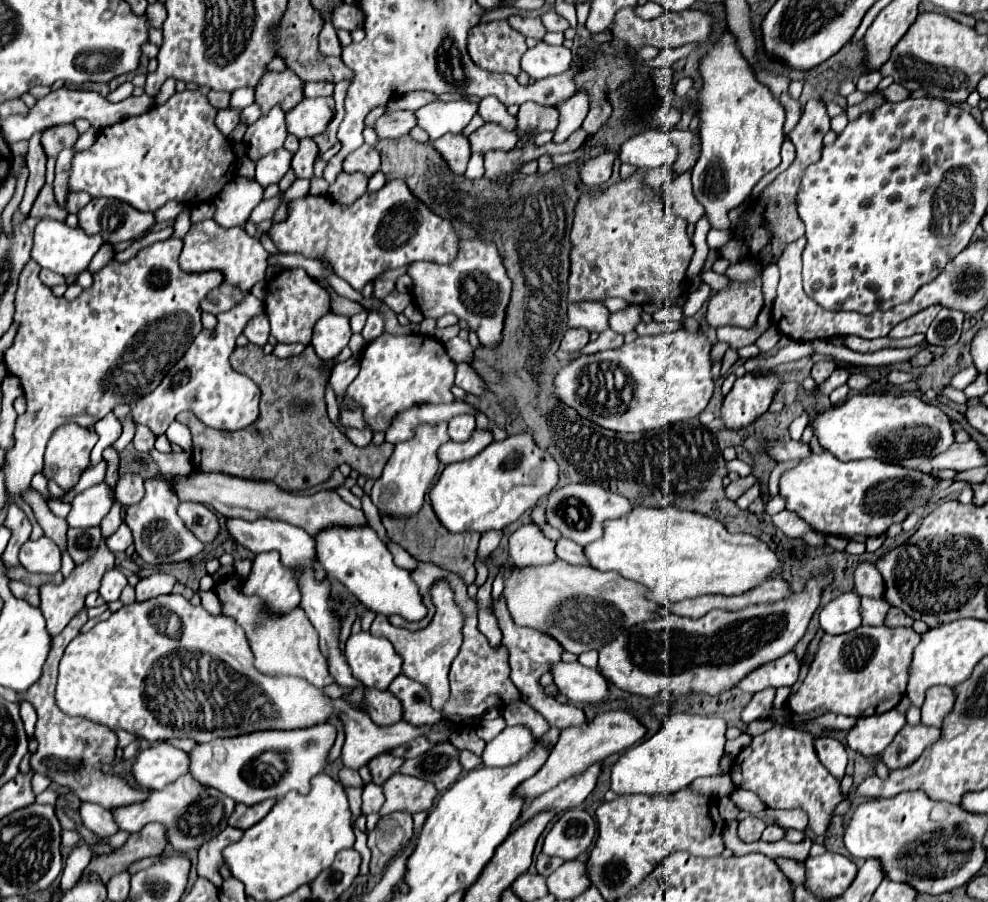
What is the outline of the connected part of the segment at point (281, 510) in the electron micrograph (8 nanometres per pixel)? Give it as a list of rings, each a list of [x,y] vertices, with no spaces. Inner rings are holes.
[[[196,472],[192,476],[170,476],[170,484],[172,492],[180,498],[180,502],[200,502],[212,506],[222,516],[236,516],[246,520],[254,520],[260,516],[278,518],[288,524],[304,528],[312,538],[318,532],[334,526],[344,526],[344,528],[366,526],[362,510],[356,510],[350,504],[346,504],[336,494],[336,490],[320,490],[312,496],[296,496],[290,492],[280,492],[276,486],[268,482],[240,480],[236,476],[228,476],[222,472]]]

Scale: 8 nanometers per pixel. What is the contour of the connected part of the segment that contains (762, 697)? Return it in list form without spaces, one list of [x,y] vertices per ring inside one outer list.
[[[766,688],[764,692],[754,694],[754,696],[752,696],[752,700],[750,700],[750,704],[742,710],[740,720],[742,720],[744,724],[750,724],[750,722],[754,722],[760,714],[768,712],[768,708],[772,708],[774,694],[776,694],[776,692],[772,692],[772,688]]]

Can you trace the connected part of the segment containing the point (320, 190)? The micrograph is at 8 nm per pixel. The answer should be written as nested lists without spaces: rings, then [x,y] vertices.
[[[312,176],[312,178],[310,178],[310,190],[308,190],[308,194],[310,194],[310,196],[326,196],[326,192],[328,192],[326,180]]]

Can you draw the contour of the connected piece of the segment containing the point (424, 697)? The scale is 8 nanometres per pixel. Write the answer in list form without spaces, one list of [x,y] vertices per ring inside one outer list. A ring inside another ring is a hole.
[[[404,674],[396,676],[388,688],[402,702],[402,720],[416,726],[434,726],[442,716],[430,706],[428,690],[414,680],[408,680]]]

